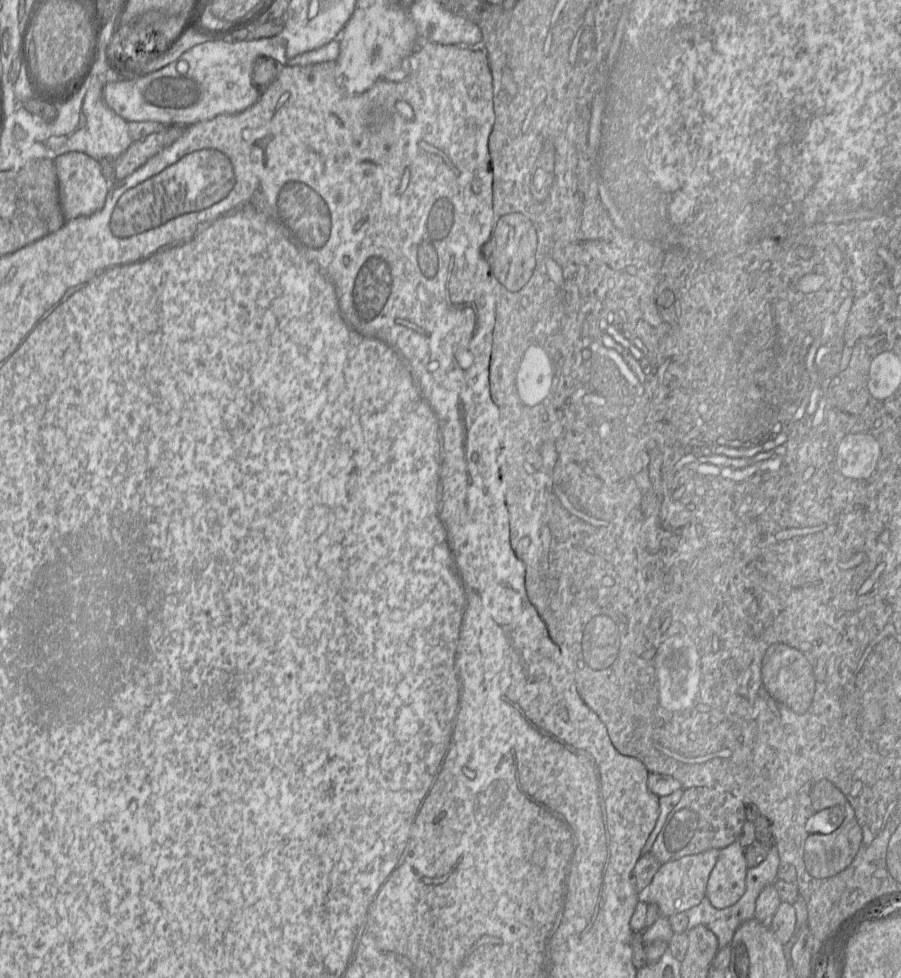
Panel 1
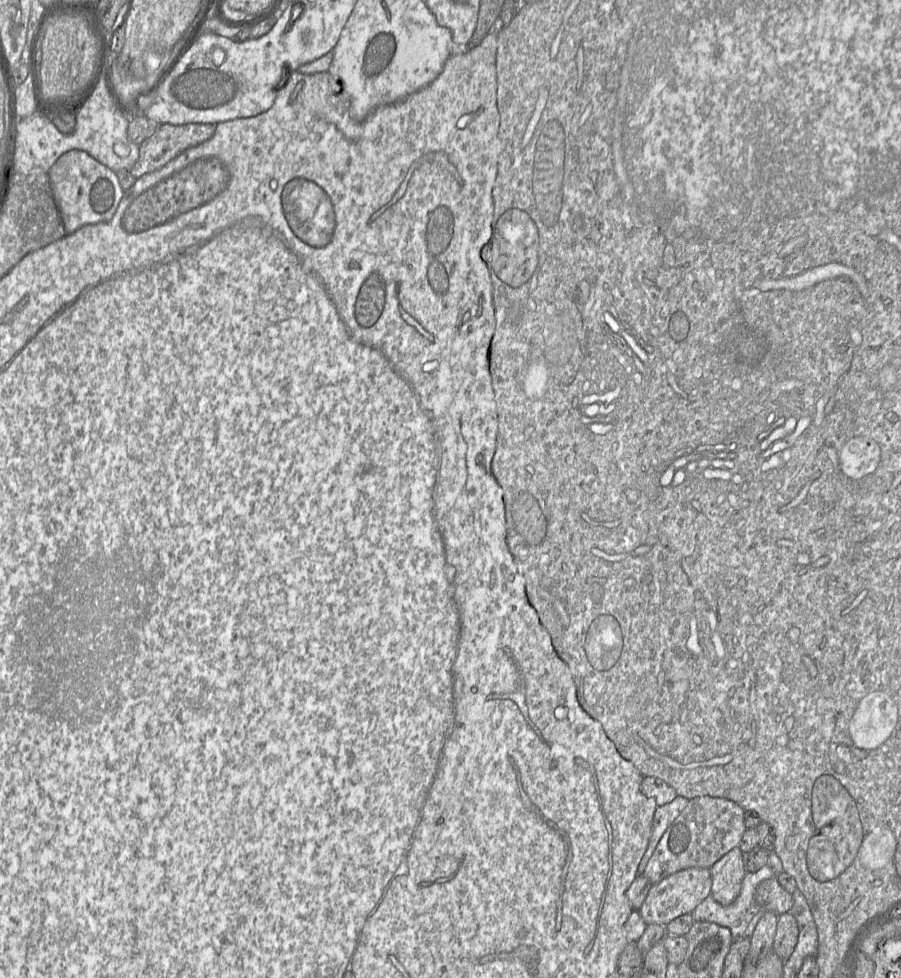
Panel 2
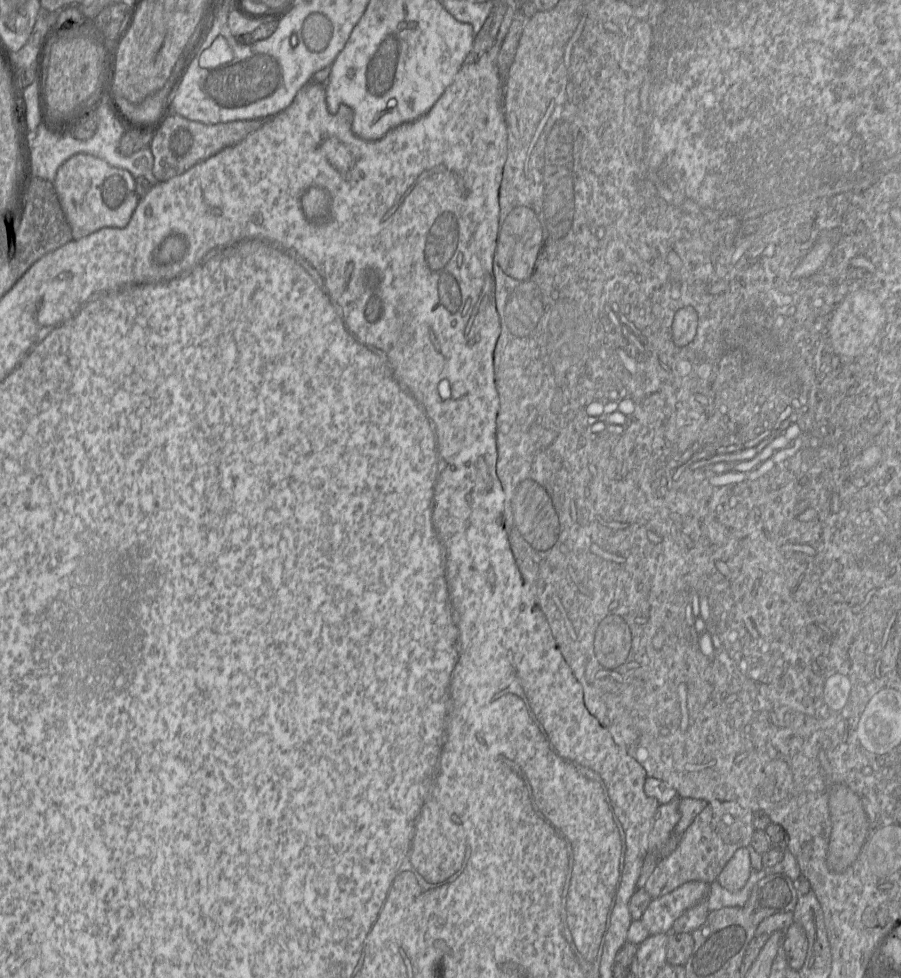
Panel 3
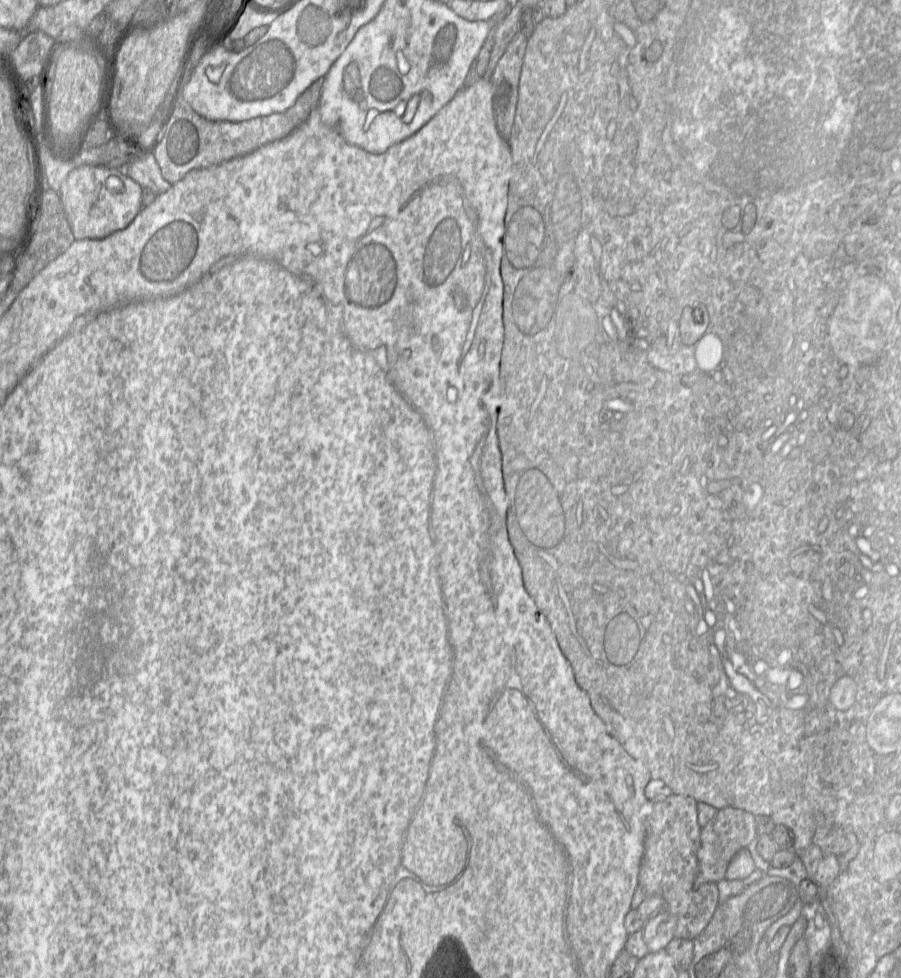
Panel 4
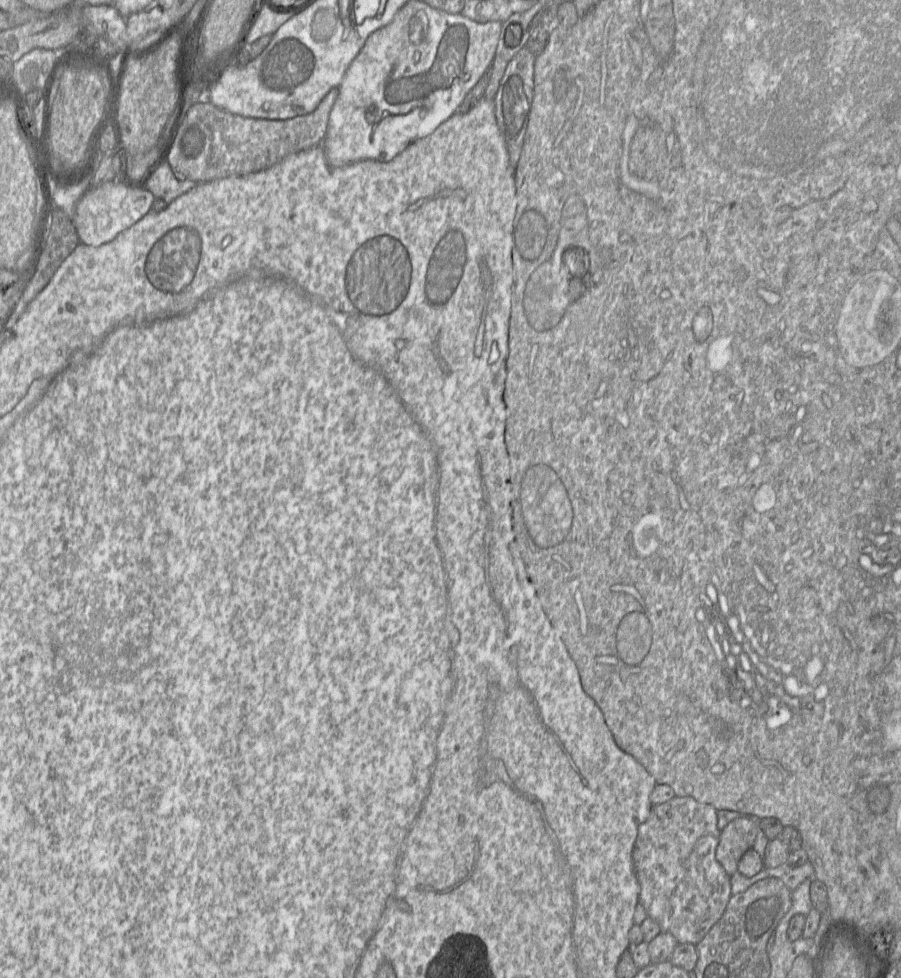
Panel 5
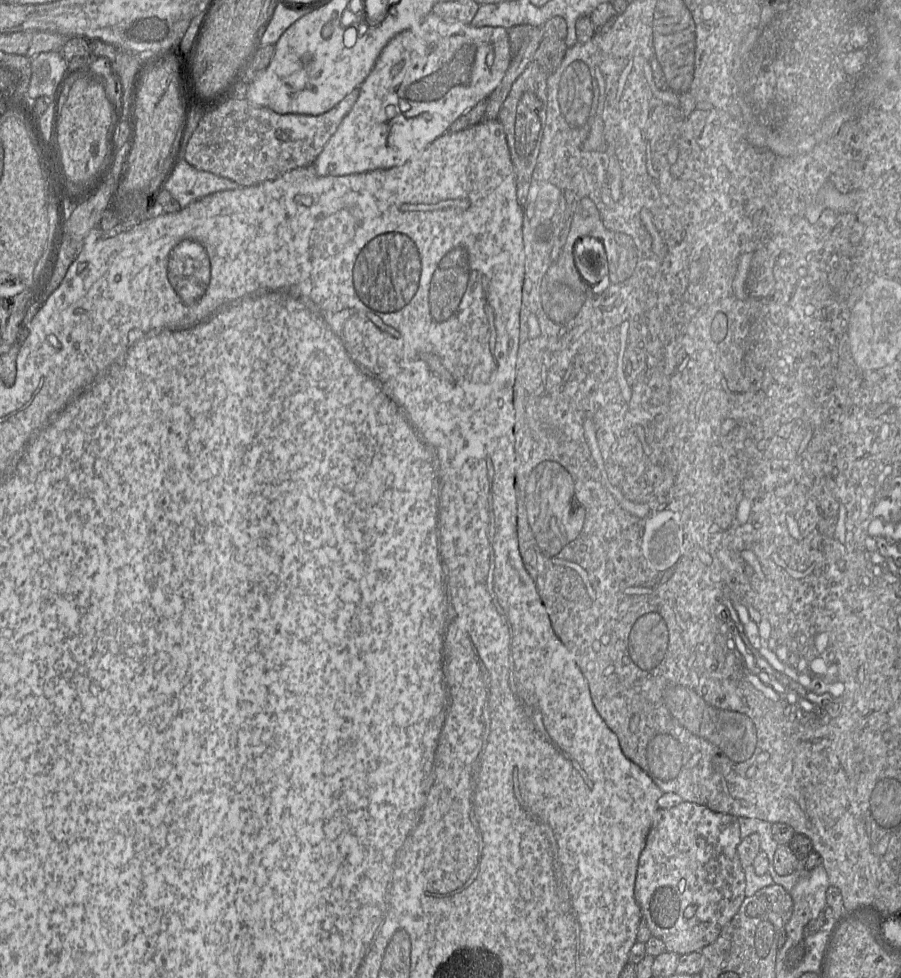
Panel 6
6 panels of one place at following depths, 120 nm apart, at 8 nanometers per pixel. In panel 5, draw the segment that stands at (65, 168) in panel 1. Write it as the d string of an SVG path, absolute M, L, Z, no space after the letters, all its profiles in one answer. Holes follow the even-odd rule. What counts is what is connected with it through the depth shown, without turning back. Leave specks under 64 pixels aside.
M109 181L91 187L77 203L73 217L79 241L86 245L100 246L114 240L151 210L154 199L154 194L146 188L132 189L122 181Z

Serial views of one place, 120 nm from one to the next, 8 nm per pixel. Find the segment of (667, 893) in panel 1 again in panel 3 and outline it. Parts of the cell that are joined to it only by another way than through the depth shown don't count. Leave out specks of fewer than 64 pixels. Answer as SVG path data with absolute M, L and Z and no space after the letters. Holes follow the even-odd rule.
M689 881L668 894L652 899L641 921L650 935L670 933L673 923L686 910L707 898L710 884Z

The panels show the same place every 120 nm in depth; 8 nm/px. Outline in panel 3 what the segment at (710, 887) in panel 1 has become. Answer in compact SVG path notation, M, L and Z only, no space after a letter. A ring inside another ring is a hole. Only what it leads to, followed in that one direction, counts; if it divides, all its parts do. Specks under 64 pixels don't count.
M748 847L739 848L725 865L716 881L730 892L744 887L752 871Z

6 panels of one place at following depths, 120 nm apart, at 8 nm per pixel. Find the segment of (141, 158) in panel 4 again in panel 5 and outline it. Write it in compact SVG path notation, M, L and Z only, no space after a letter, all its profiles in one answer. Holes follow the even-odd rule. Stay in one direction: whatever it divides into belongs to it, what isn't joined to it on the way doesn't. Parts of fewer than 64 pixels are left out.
M166 159L152 174L147 182L146 189L153 193L155 197L162 198L169 204L197 184L193 180L177 179Z

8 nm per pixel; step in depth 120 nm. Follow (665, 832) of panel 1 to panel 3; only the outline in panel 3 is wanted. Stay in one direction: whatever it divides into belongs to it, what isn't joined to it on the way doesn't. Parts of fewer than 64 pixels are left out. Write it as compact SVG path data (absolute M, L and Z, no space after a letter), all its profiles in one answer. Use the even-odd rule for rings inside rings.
M713 800L682 834L677 848L659 859L644 889L652 899L670 893L689 881L716 881L725 865L741 847L749 847L755 828L753 812L736 802Z

